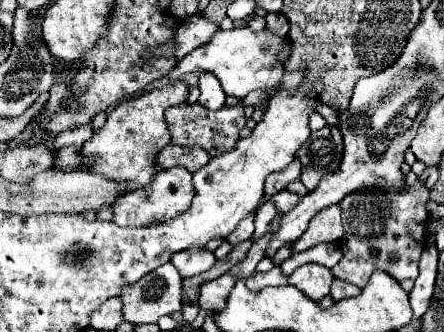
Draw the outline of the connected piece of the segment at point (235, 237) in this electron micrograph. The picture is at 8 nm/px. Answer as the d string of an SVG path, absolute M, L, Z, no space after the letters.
M249 213L243 221L239 221L237 229L231 233L231 237L227 237L227 241L229 241L231 245L237 245L237 243L241 243L241 241L251 239L251 237L253 237L253 231L255 231L253 221L255 221L255 213Z

